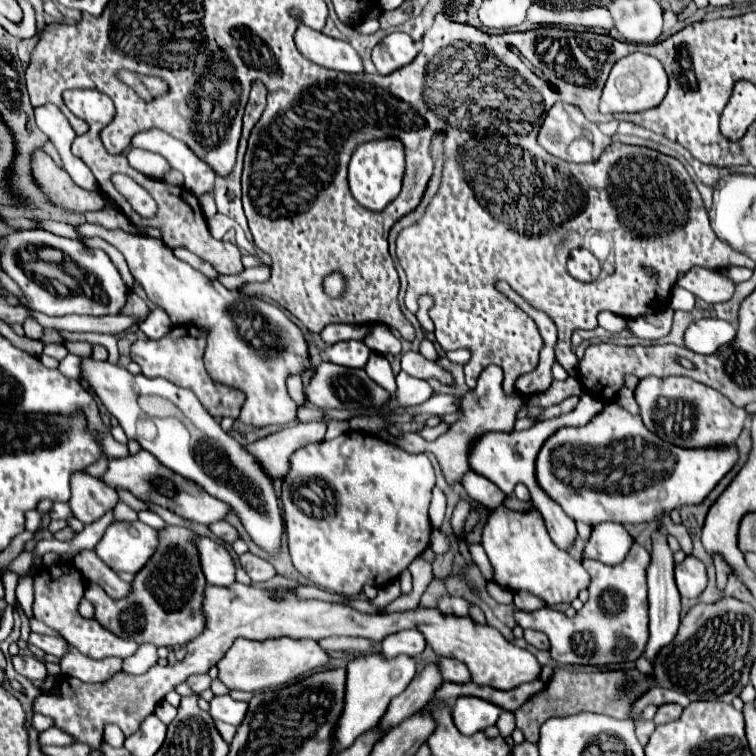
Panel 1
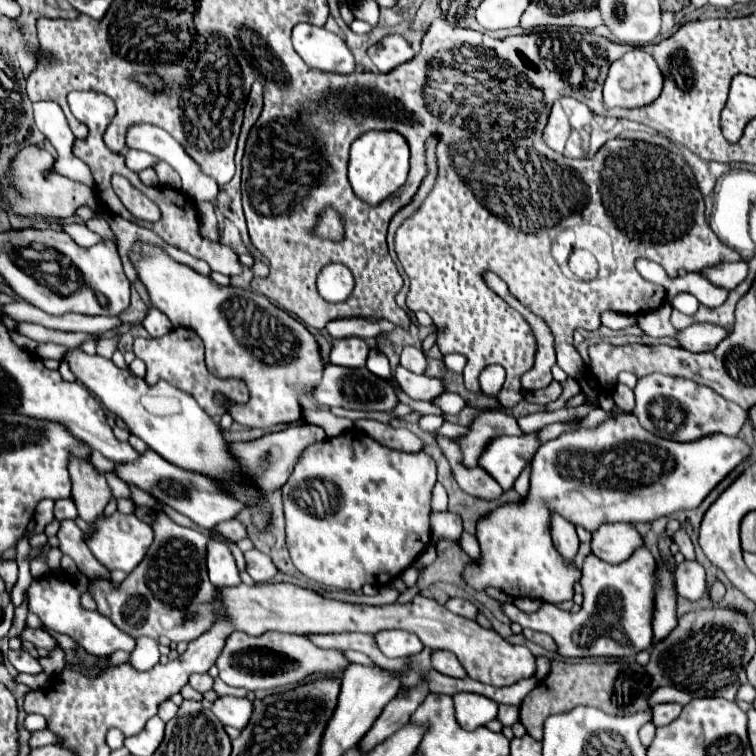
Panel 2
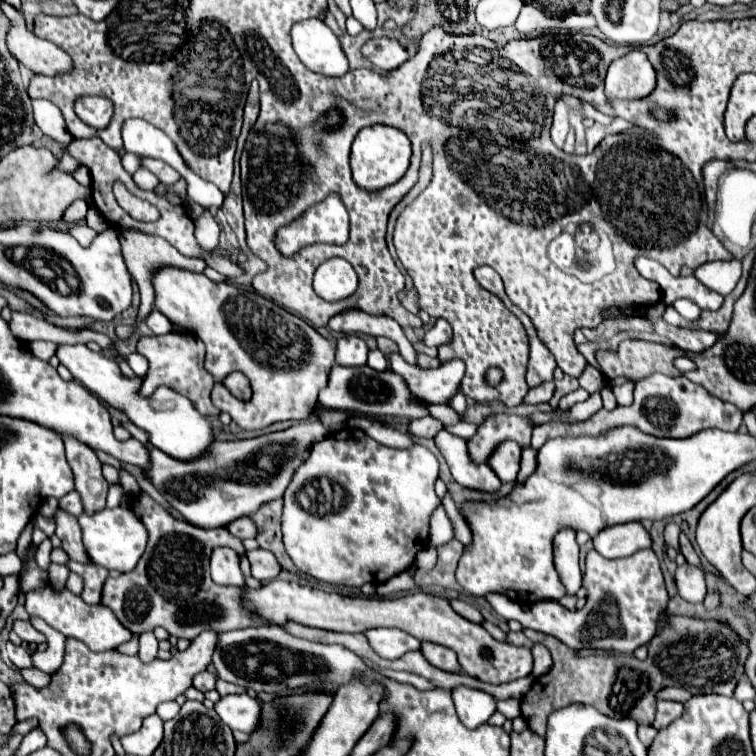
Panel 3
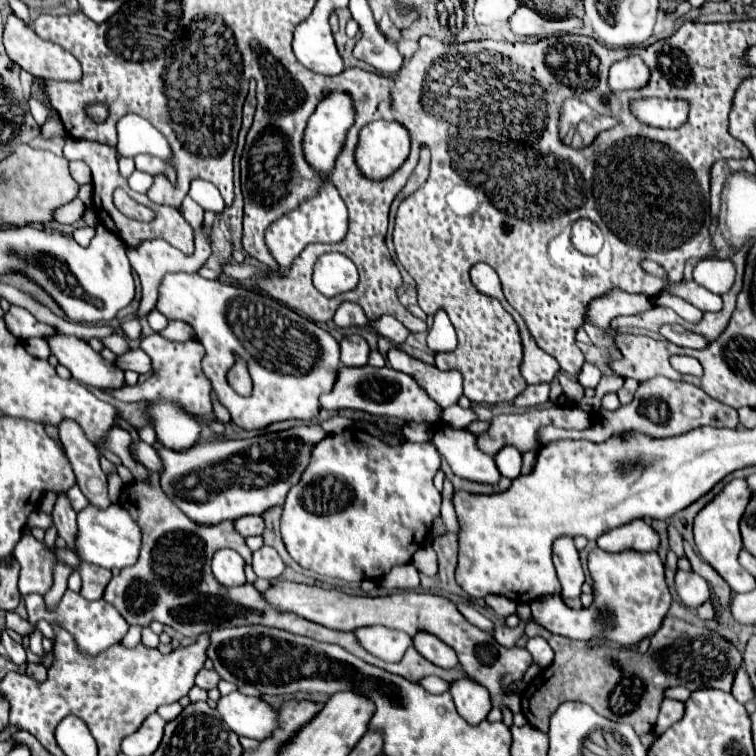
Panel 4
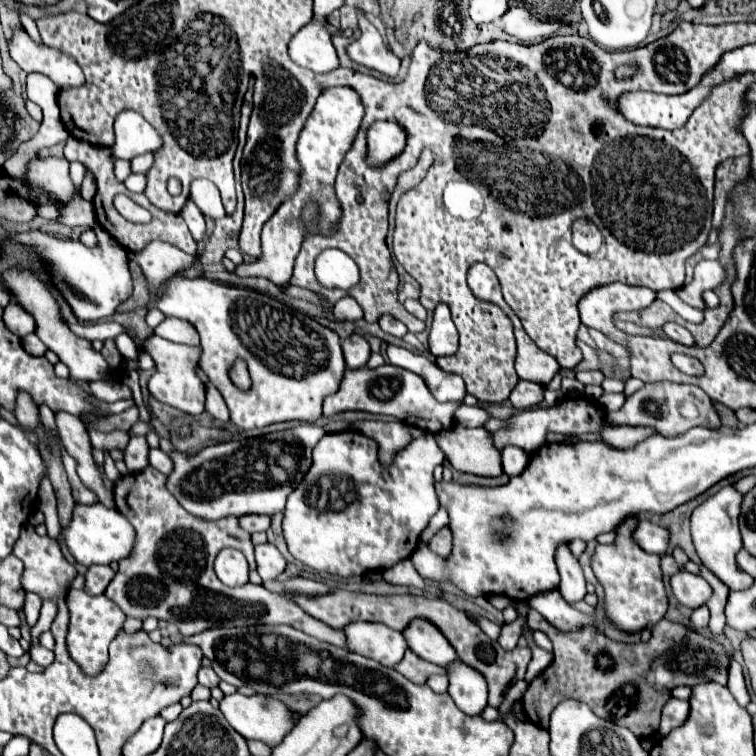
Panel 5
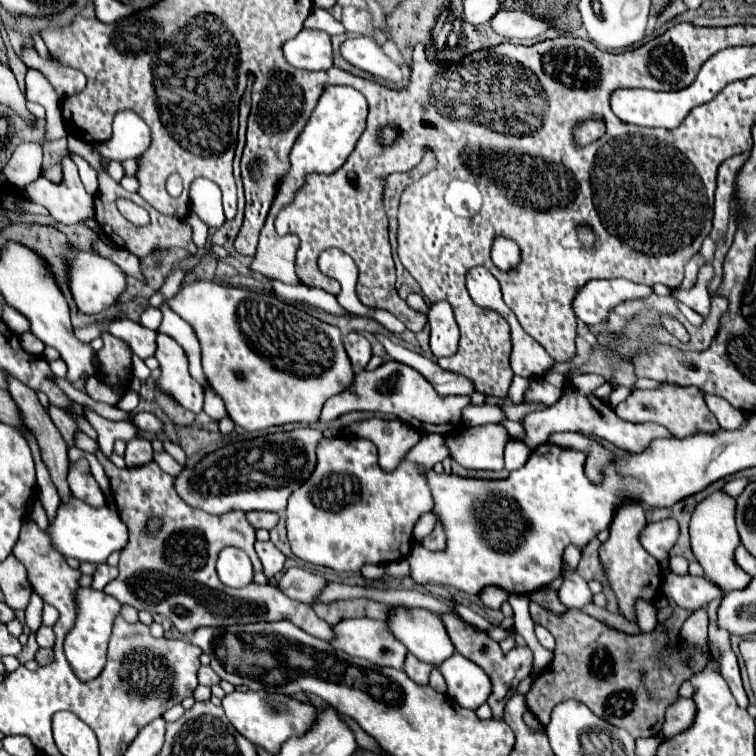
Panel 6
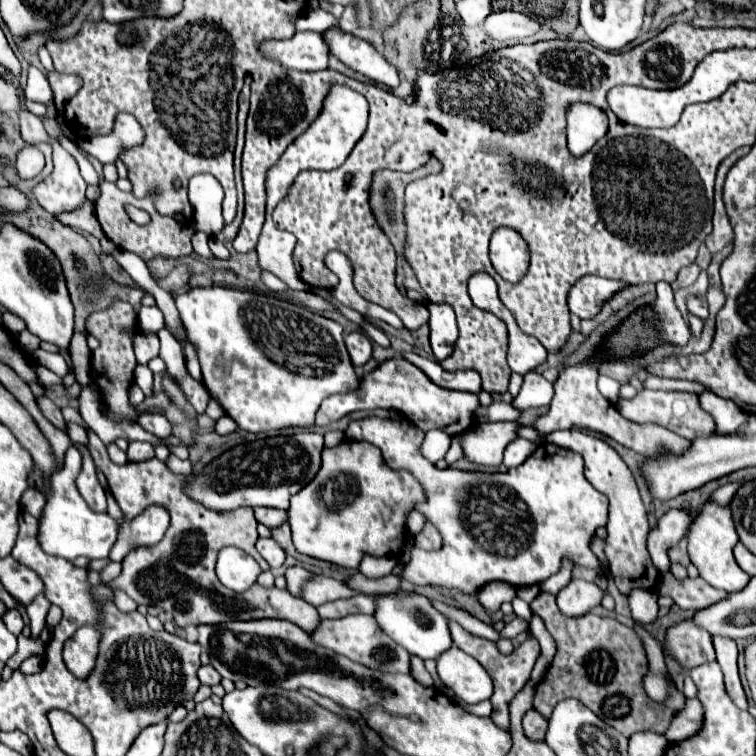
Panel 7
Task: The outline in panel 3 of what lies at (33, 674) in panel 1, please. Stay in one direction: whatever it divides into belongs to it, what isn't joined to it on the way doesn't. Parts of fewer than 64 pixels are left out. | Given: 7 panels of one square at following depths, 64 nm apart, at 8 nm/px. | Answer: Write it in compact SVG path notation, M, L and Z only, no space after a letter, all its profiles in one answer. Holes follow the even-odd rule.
M8 642L8 652L10 652L10 660L16 668L30 668L32 662L30 662L30 652L22 646L14 646L12 642Z

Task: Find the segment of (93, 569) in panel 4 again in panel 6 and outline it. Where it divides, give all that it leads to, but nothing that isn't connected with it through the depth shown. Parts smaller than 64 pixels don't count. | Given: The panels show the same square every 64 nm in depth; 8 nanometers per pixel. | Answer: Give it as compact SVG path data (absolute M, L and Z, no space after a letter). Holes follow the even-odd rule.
M100 564L98 570L94 572L94 582L92 588L102 590L110 580L114 580L118 576L118 568L116 566L108 566L108 564Z

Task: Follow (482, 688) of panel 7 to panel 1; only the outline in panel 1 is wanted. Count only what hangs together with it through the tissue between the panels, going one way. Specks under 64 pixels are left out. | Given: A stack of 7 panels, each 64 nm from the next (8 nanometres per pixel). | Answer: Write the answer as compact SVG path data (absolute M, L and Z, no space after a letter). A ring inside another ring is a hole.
M460 696L452 708L452 718L454 718L456 728L462 734L470 736L478 730L484 730L484 728L496 724L500 710L502 710L500 706L496 706L488 700L482 700L476 696Z

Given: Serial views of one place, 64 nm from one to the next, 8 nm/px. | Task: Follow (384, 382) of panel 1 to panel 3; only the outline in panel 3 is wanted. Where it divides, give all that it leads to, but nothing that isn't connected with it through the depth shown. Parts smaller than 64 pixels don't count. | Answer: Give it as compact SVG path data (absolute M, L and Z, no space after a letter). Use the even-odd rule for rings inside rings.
M372 350L368 356L368 366L374 370L386 370L388 368L388 360L380 350Z

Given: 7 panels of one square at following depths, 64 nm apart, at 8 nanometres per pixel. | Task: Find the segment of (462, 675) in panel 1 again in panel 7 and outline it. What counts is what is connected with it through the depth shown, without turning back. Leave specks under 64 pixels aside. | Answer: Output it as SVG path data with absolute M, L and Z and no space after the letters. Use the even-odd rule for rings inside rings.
M390 592L390 594L378 594L374 596L374 620L380 626L384 634L388 634L396 644L404 646L410 654L426 658L438 658L440 652L448 650L452 646L450 630L448 630L448 618L434 608L434 604L418 594L418 592Z

